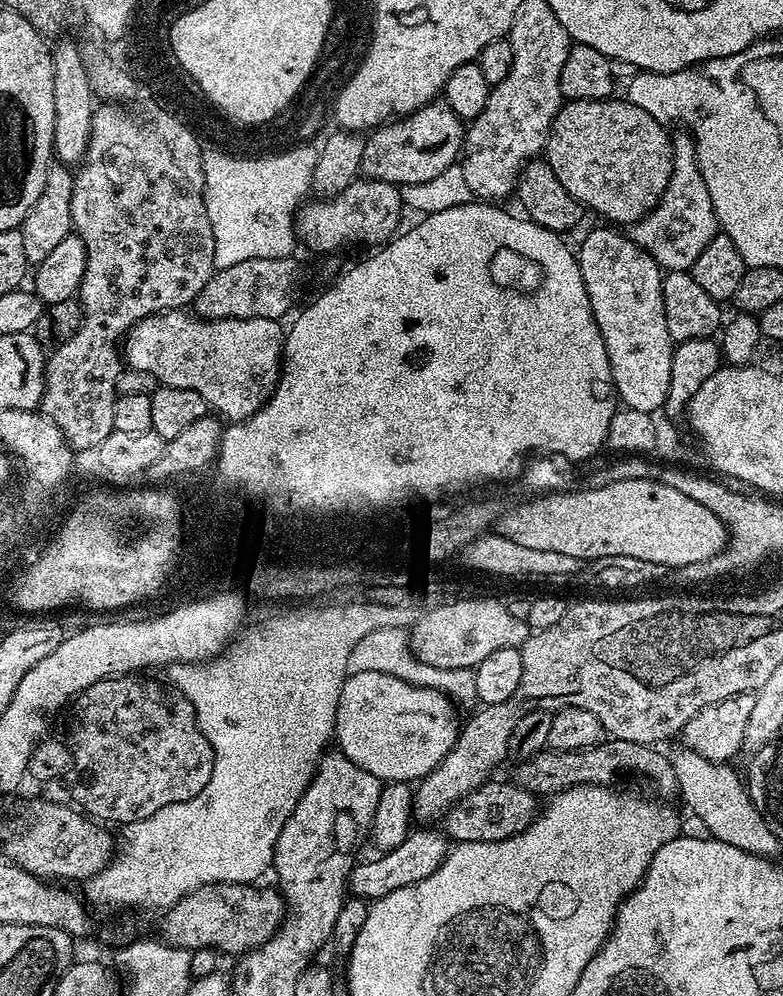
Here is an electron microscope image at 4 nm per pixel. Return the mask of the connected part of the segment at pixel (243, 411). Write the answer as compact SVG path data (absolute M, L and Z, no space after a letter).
M188 310L160 312L128 331L122 356L127 367L154 374L160 386L192 388L202 394L209 409L239 422L250 419L264 405L280 379L286 339L280 326L280 320L270 318L204 320Z

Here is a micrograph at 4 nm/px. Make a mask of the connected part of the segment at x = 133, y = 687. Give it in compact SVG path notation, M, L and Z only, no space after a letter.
M121 674L94 682L75 697L72 708L72 768L76 772L75 803L87 815L100 822L117 820L120 826L150 818L162 806L186 802L210 782L216 755L211 742L198 726L194 706L186 697L168 686L163 688L156 680L147 680L144 674Z

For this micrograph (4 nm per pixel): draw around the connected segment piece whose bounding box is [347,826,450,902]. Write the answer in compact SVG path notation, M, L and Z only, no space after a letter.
M420 826L408 833L401 844L394 846L388 852L380 852L377 860L368 860L365 864L353 863L348 869L347 891L353 897L369 902L386 898L386 894L394 894L402 886L420 882L428 878L447 858L450 851L450 841L443 831L436 832L432 826Z

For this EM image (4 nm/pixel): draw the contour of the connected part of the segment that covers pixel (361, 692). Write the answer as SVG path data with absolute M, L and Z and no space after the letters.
M366 670L349 675L336 707L334 740L339 751L381 782L419 782L450 754L460 736L457 705L438 688L414 685L390 673Z

